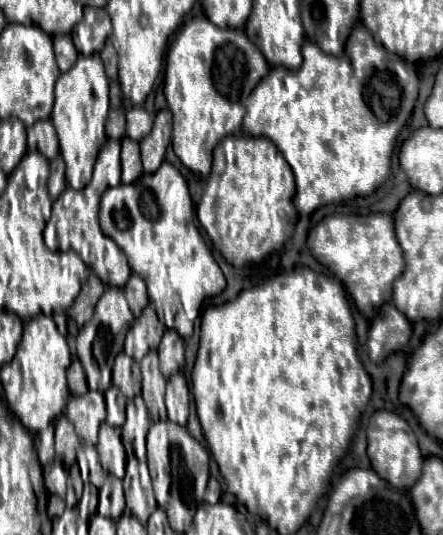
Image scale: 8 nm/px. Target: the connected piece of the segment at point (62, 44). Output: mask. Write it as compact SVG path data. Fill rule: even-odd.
M69 34L65 36L55 36L53 38L53 44L55 44L55 56L57 56L57 64L59 64L59 70L65 72L73 66L73 62L77 60L77 50L73 46L73 40Z

